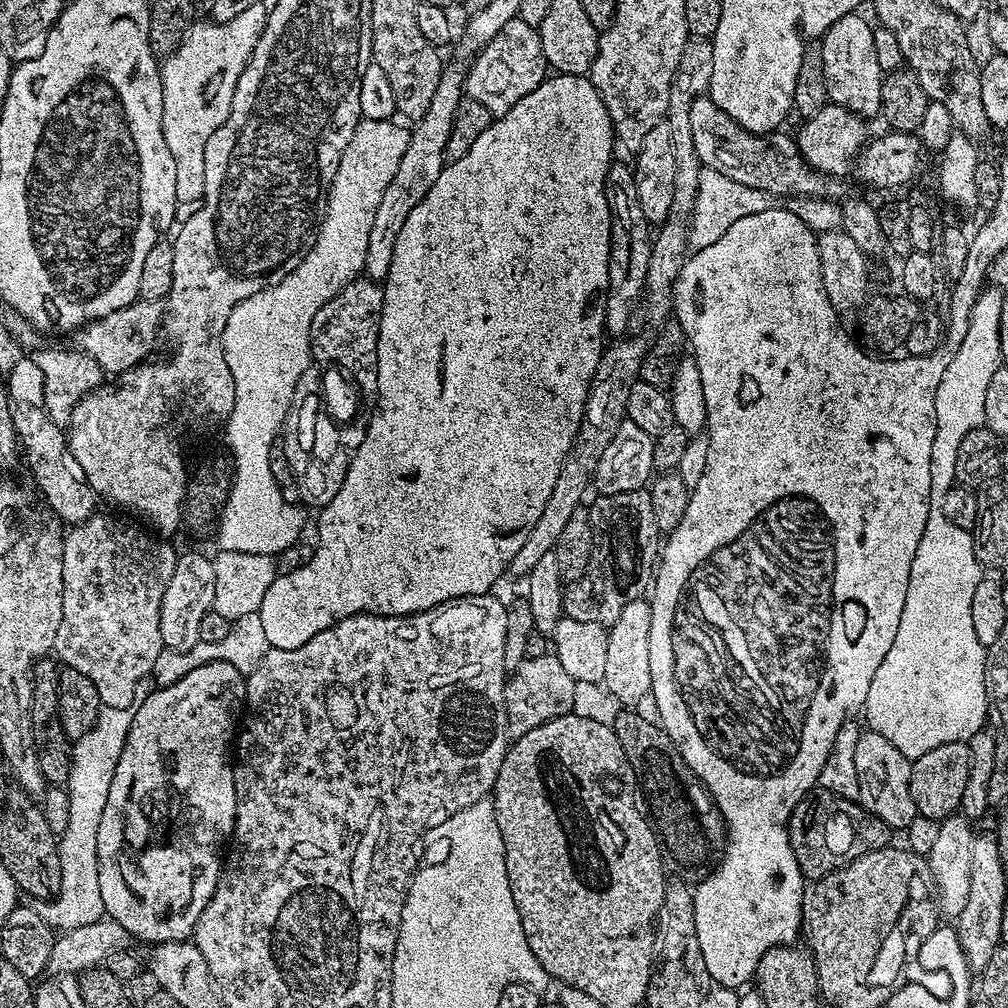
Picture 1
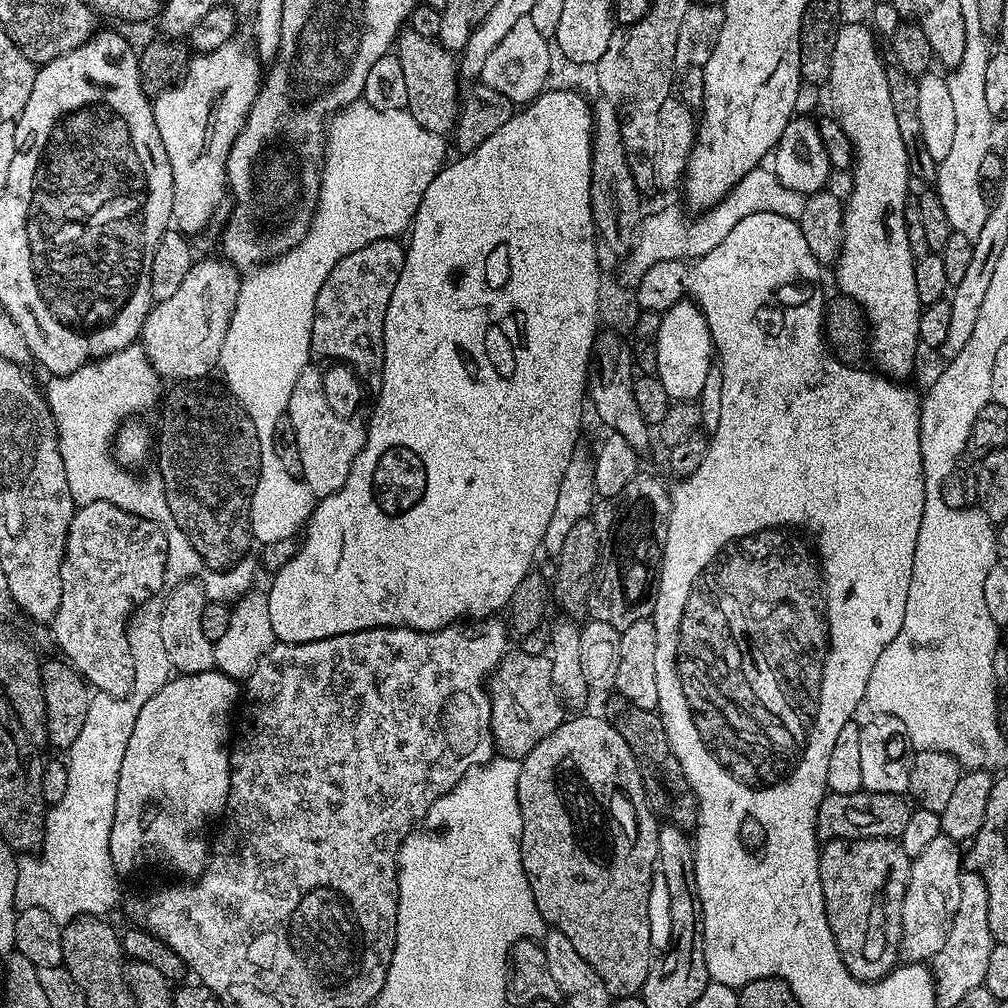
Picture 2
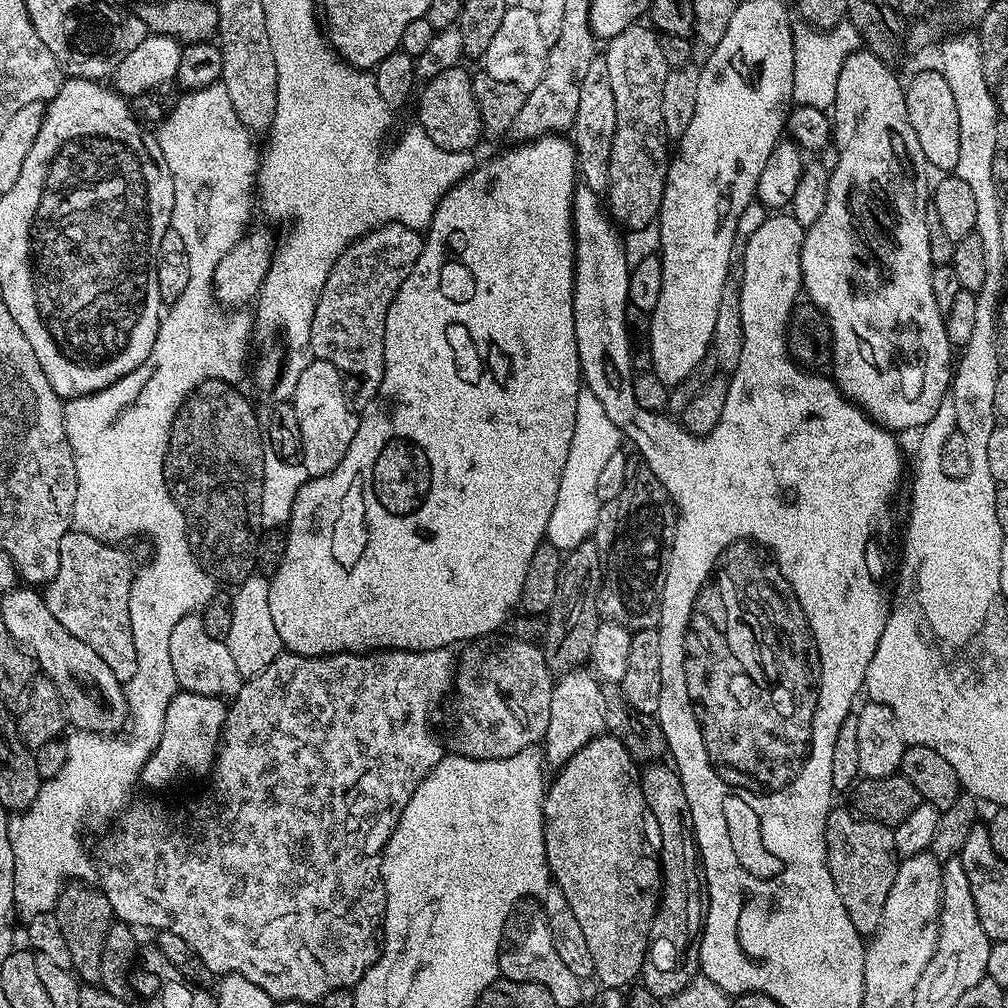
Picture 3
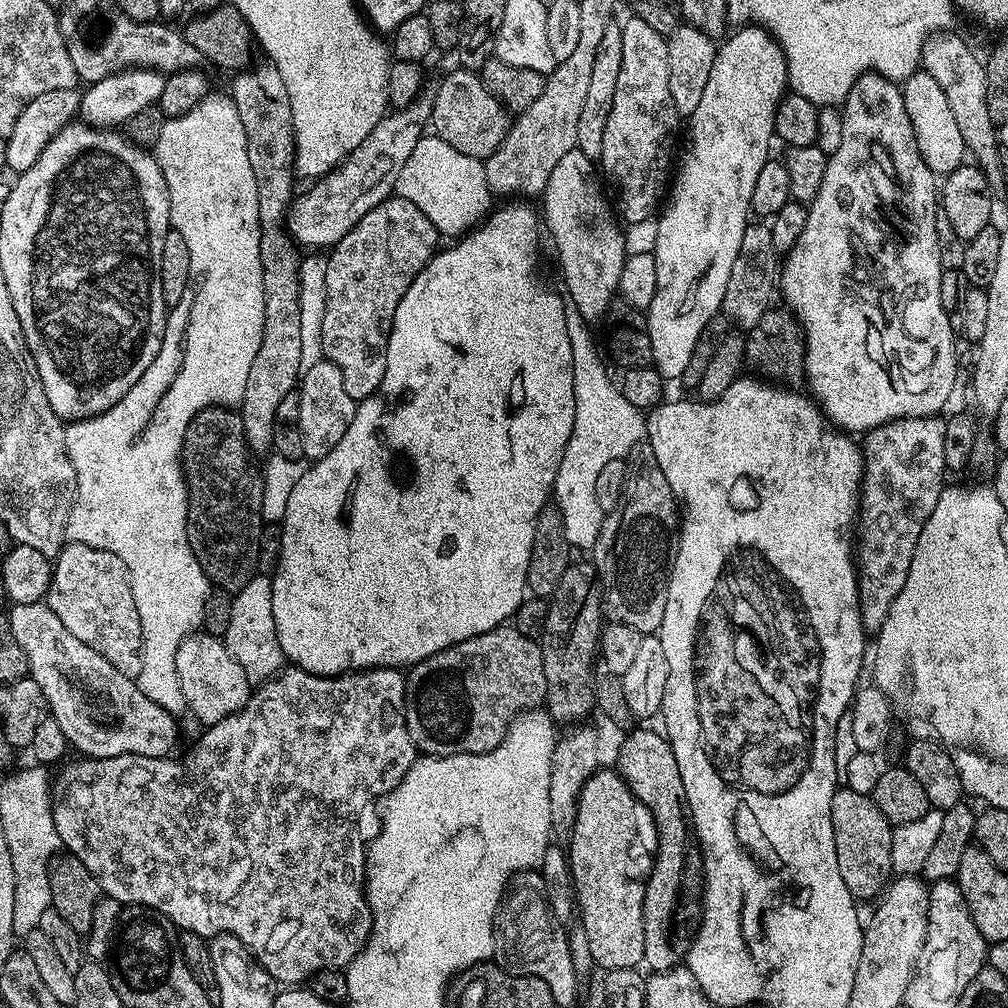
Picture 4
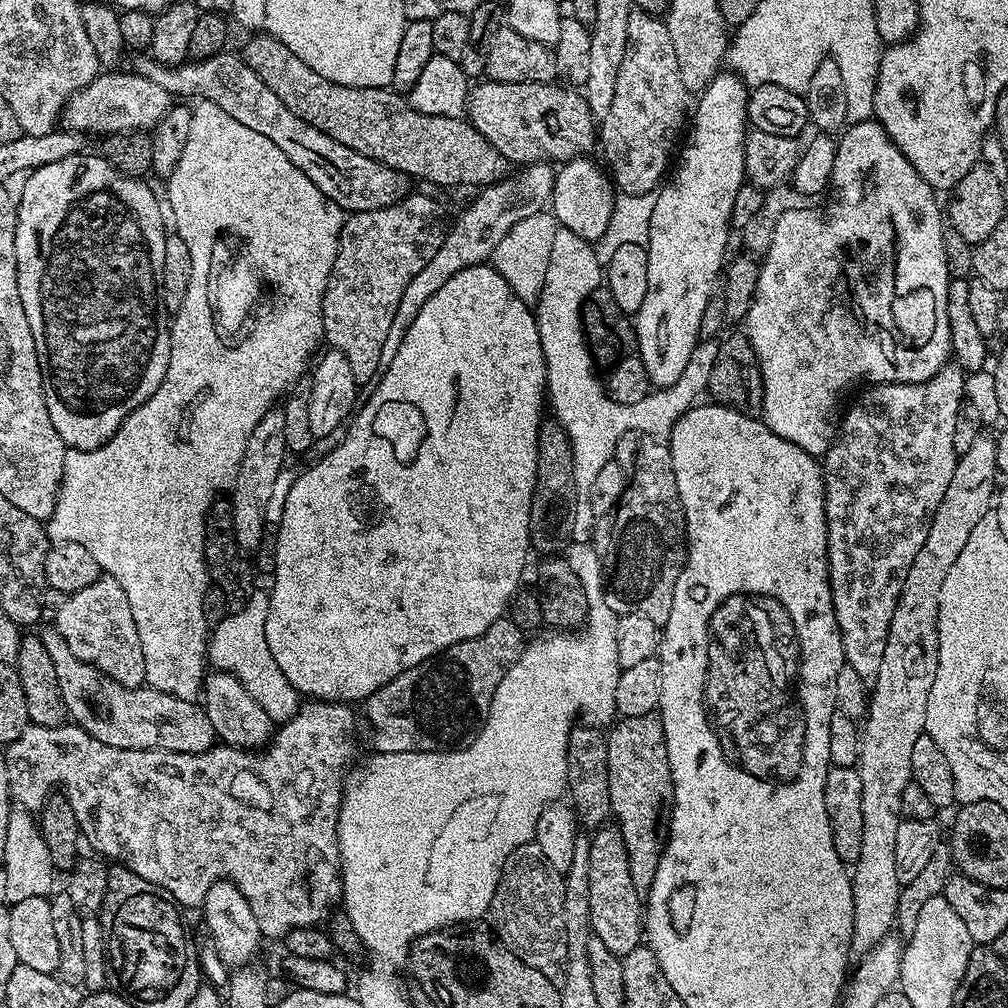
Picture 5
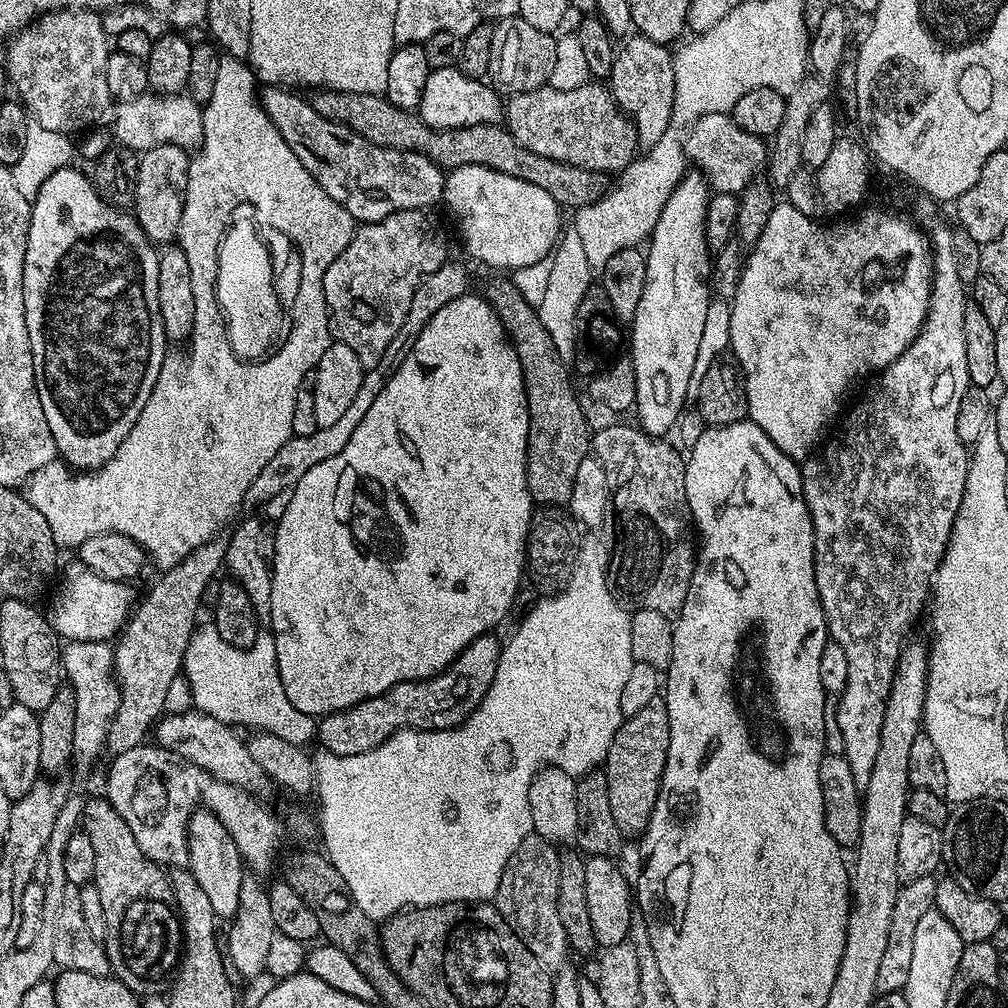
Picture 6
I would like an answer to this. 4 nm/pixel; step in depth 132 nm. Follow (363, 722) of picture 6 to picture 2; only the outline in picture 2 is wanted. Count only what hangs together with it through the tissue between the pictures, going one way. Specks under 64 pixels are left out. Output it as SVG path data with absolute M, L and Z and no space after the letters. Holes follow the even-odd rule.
M515 650L505 652L487 689L492 700L492 742L501 757L523 760L542 738L554 734L566 719L565 705L552 681L552 662L547 655L535 656L532 652Z

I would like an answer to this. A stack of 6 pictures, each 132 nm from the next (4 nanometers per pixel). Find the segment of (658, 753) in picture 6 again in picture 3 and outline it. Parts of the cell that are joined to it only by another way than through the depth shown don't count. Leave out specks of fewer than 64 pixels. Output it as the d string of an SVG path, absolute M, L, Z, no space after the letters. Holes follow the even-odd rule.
M649 763L641 771L640 785L642 786L642 794L646 798L646 806L650 806L654 818L658 822L658 830L660 831L660 863L658 872L662 877L659 881L658 899L655 902L656 913L652 916L652 925L648 935L648 949L644 955L642 986L646 990L650 990L650 994L661 998L671 998L677 996L698 974L695 967L692 967L693 969L688 968L688 960L684 957L688 952L688 939L692 936L691 930L688 929L688 867L691 866L692 860L694 864L696 834L692 830L690 802L686 802L686 790L682 786L682 778L677 774L675 767L671 763Z

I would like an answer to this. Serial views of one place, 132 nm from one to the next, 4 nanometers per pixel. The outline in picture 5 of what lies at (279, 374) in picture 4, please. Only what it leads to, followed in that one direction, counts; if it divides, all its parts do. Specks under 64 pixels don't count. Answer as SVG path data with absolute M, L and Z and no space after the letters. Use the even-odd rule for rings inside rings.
M273 410L254 426L254 434L250 434L250 442L246 442L246 454L242 454L242 462L238 466L238 474L230 489L230 515L232 518L232 535L241 549L256 548L264 540L266 529L266 502L270 502L270 494L274 491L274 482L278 482L278 474L285 467L284 456L289 455L286 444L284 413Z

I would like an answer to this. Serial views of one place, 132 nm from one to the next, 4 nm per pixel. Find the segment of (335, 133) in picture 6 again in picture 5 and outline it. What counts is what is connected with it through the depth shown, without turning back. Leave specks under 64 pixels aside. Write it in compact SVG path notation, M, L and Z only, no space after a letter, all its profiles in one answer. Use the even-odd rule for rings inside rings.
M225 50L205 60L192 60L175 66L160 64L156 60L145 58L134 64L134 70L138 75L150 78L150 82L158 82L158 86L162 86L162 90L166 90L173 98L188 98L184 96L192 95L200 100L214 102L214 106L226 110L226 114L230 114L234 122L242 122L242 126L250 126L250 130L262 134L262 138L270 138L270 142L274 142L274 146L278 146L278 150L282 150L282 154L290 158L292 165L302 170L302 174L306 174L306 178L310 178L310 182L314 182L314 186L318 186L318 190L322 190L322 194L326 194L338 207L343 208L345 213L378 210L397 204L399 200L409 195L410 180L403 172L387 168L385 164L366 158L350 150L350 146L342 146L342 142L334 142L334 138L322 134L322 130L314 130L310 122L302 122L302 118L290 114L290 110L286 110L278 94L274 94L274 90L270 90L270 86L266 86L266 82L262 82L262 78L254 74L254 70L250 70L243 55L236 53L235 56L231 50Z

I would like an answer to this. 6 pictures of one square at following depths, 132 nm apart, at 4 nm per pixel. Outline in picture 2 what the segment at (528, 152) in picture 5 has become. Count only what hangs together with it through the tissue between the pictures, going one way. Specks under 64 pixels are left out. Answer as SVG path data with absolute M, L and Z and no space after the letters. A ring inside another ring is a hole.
M411 30L401 31L394 54L402 62L408 99L406 110L414 118L414 122L431 132L451 133L456 127L456 117L460 115L462 96L457 57L443 48L439 40L422 38L422 34Z

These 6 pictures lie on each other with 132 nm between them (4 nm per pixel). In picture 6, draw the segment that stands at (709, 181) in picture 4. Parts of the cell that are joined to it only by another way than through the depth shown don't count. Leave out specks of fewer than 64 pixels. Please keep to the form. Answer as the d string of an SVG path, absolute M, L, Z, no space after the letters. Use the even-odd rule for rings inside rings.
M685 171L674 194L666 198L662 214L646 244L646 286L642 302L630 322L632 365L636 379L634 413L649 437L664 438L676 424L684 403L689 403L690 378L698 358L698 342L704 340L706 310L710 303L709 276L713 257L706 234L710 185L699 171Z

